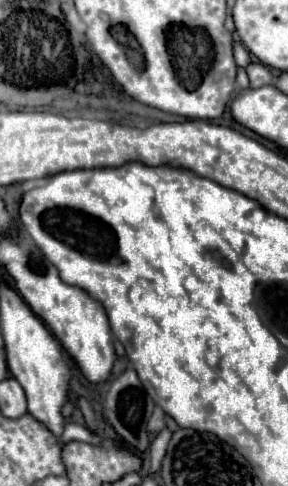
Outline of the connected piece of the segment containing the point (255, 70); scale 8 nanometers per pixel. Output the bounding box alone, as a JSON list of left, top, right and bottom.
[246,63,272,87]

